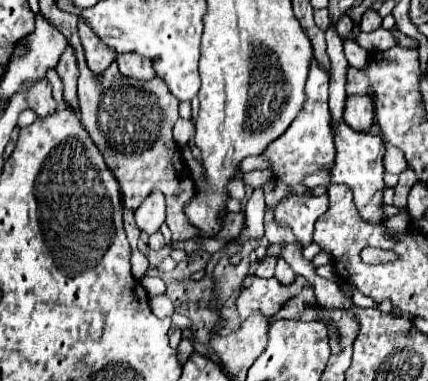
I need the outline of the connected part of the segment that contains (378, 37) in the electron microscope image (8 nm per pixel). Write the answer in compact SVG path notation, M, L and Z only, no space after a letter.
M379 28L379 30L375 30L375 32L361 32L359 36L357 36L357 42L365 48L365 50L369 50L369 52L375 52L375 50L387 50L387 48L391 48L393 44L395 44L395 38L393 38L393 34L389 34L389 30L385 30L385 28Z

